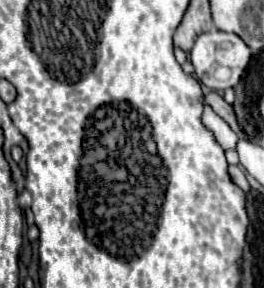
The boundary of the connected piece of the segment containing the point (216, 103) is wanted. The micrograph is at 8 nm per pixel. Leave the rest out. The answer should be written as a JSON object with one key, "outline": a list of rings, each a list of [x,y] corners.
{"outline":[[[209,92],[209,94],[205,94],[203,96],[203,102],[207,104],[207,106],[211,106],[241,138],[245,138],[245,134],[241,132],[241,128],[239,128],[239,124],[237,124],[237,120],[235,120],[235,114],[233,114],[233,108],[223,100],[223,96],[221,94],[217,94],[217,92]]]}

